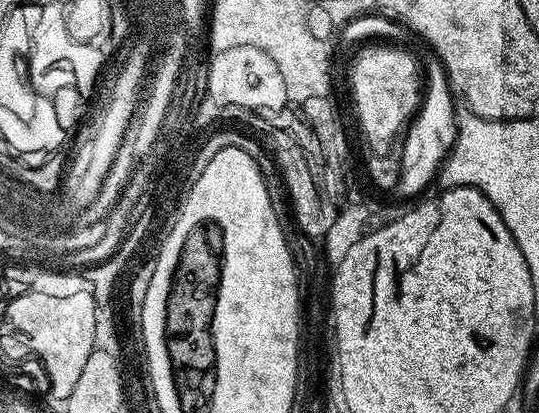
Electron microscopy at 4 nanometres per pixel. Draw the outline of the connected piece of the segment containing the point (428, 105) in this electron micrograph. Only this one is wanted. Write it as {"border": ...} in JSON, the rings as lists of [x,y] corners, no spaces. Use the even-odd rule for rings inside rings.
{"border":[[[430,56],[428,61],[428,75],[426,74],[426,88],[415,119],[407,128],[403,157],[401,163],[400,184],[397,192],[404,197],[417,198],[430,179],[437,174],[439,165],[445,155],[453,148],[457,137],[457,110],[454,109],[454,95],[446,76],[446,70],[437,56]]]}

